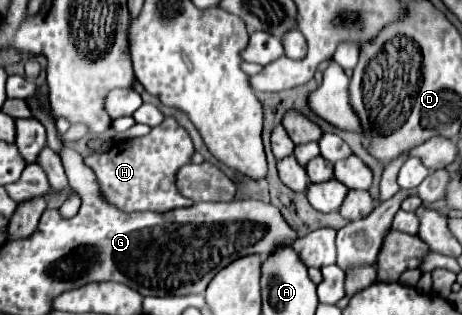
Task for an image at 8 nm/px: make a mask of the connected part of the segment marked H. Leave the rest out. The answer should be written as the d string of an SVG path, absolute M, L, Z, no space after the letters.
M167 117L161 125L153 127L149 135L139 139L115 141L107 153L93 153L85 163L95 171L103 195L109 203L121 211L169 211L177 207L191 207L193 201L185 199L177 191L177 171L187 165L195 149L187 131L177 125L175 119Z

